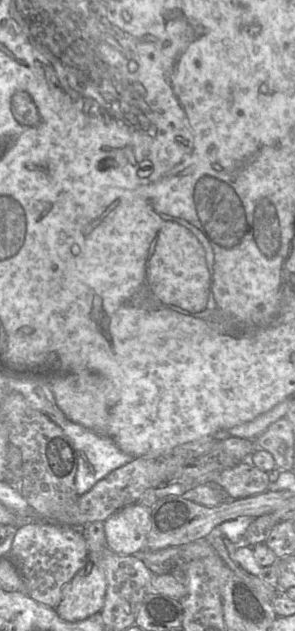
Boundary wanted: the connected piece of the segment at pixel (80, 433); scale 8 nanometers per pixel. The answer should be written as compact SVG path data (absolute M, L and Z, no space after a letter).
M69 419L66 422L63 427L75 433L74 437L77 439L74 445L77 453L74 484L78 496L87 493L112 471L134 459L124 453L110 437L100 435Z

